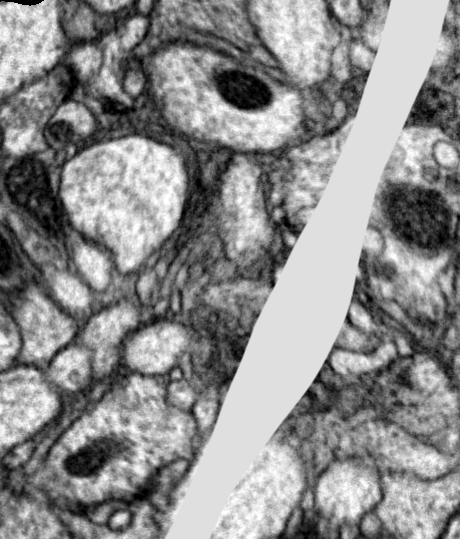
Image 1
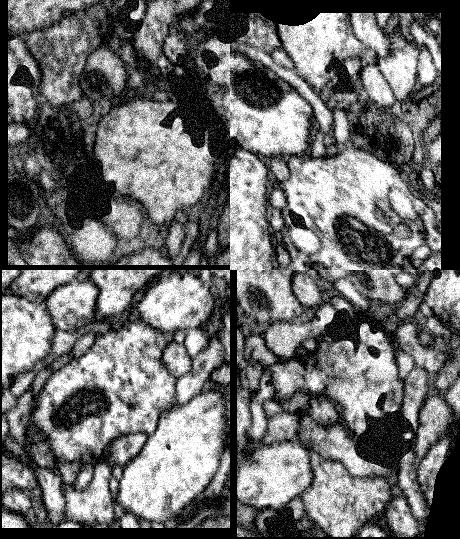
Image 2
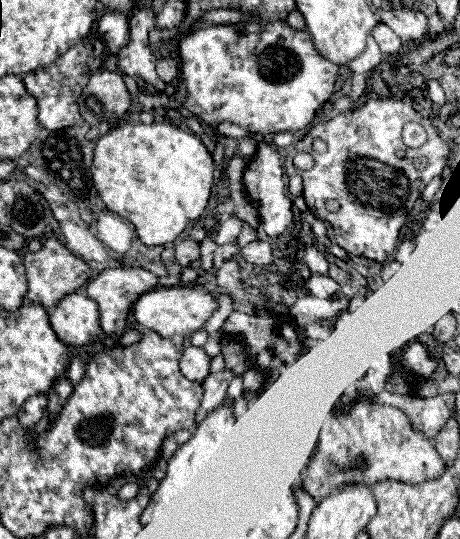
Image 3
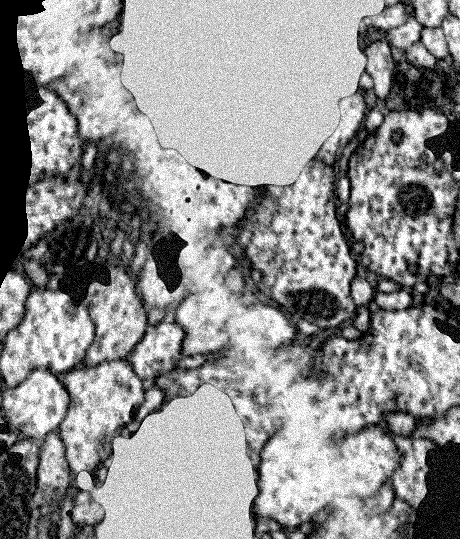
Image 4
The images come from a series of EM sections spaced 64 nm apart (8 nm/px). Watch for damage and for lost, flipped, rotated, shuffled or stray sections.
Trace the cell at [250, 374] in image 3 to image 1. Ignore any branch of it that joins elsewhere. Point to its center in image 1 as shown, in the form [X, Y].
[304, 423]

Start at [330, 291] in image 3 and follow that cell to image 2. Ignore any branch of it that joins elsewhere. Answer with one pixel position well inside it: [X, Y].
[236, 193]

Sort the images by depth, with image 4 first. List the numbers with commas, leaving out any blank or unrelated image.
4, 2, 1, 3

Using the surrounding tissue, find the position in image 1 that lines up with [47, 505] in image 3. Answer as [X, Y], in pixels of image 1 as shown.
[33, 535]

